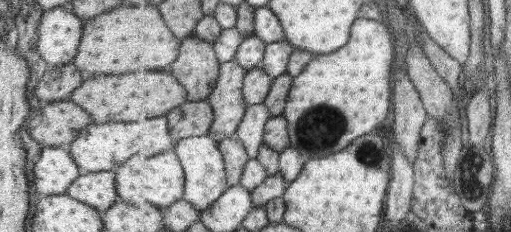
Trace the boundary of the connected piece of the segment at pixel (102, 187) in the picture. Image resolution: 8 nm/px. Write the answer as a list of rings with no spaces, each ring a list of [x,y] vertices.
[[[116,171],[81,174],[66,191],[69,197],[82,201],[101,215],[118,199],[115,189]]]

